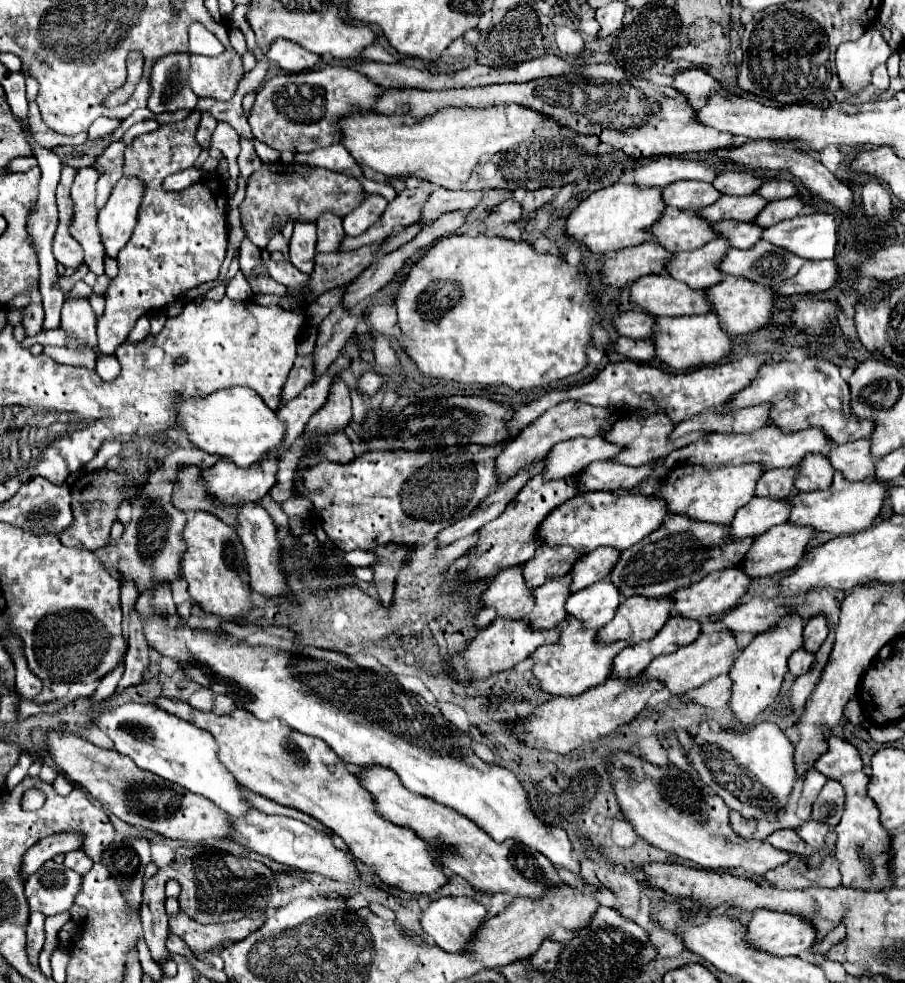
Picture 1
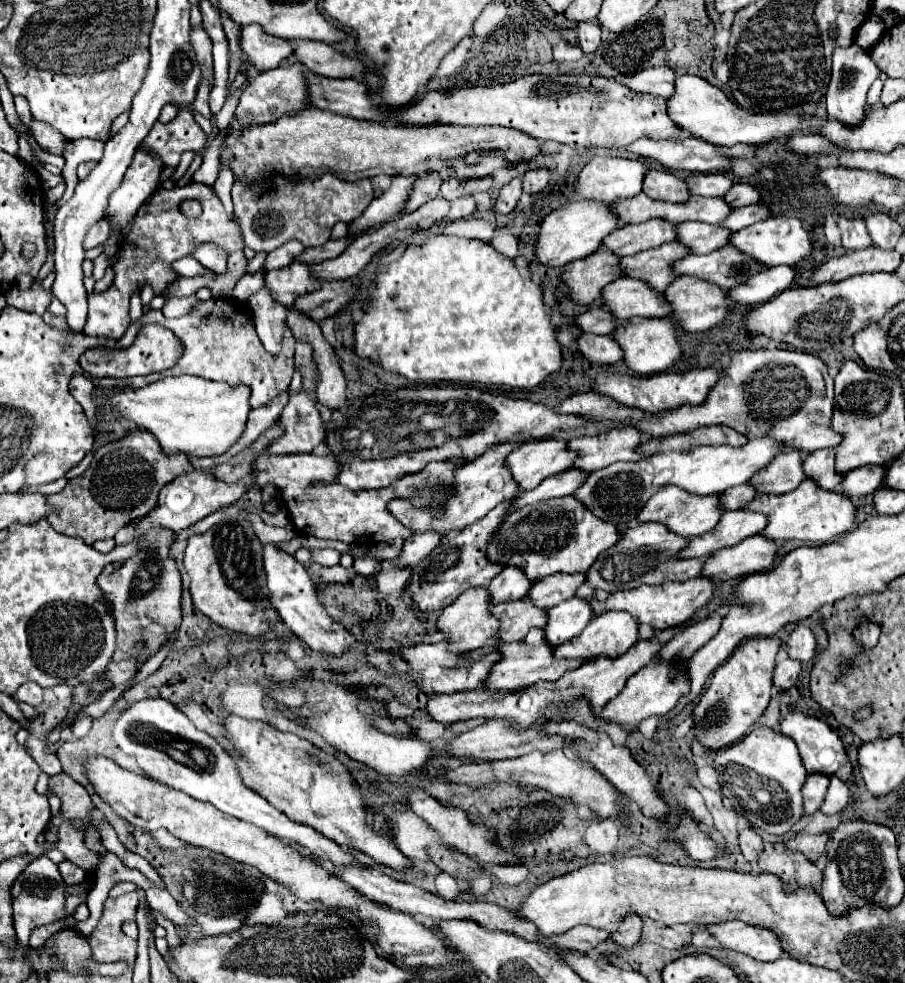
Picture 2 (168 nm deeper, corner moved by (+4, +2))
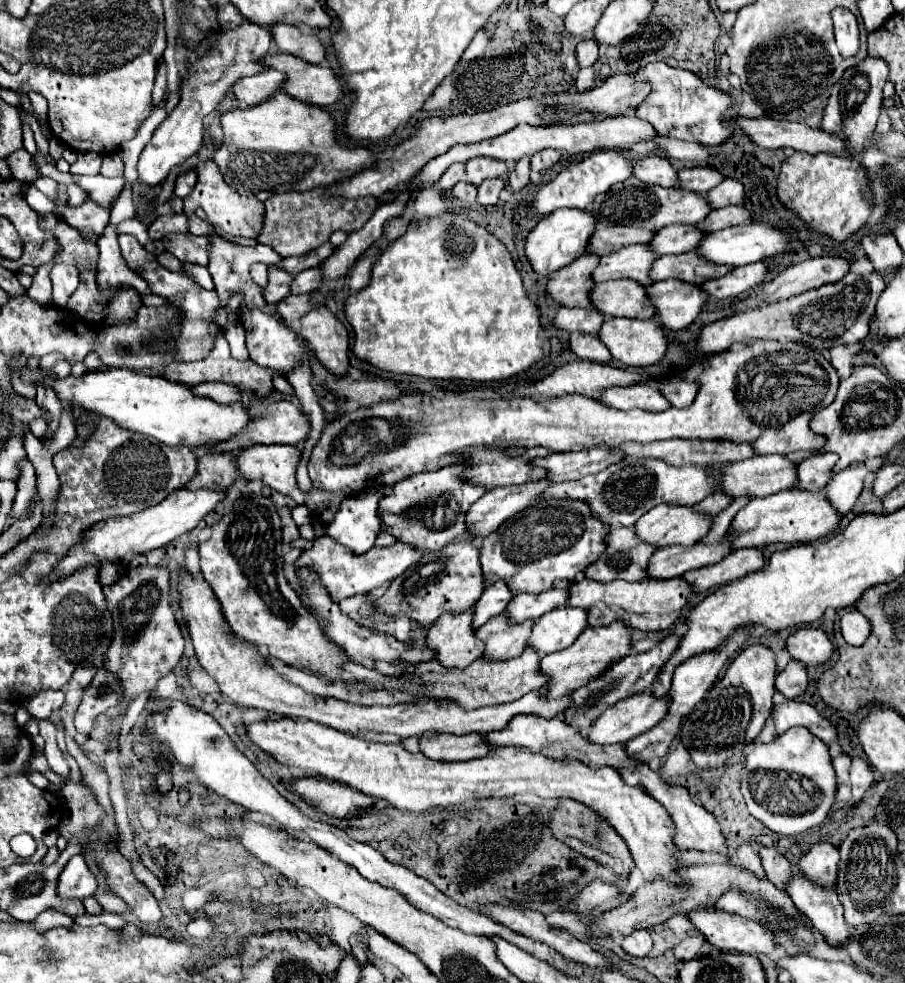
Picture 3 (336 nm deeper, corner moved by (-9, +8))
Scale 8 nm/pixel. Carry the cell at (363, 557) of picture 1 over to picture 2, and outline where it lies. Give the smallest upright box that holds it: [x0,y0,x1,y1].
[312,549,340,567]

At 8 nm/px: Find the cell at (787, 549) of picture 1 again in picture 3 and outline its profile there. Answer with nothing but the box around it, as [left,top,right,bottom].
[683,547,765,593]

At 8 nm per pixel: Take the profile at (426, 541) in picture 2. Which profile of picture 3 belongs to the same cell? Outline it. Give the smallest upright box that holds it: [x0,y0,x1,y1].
[295,535,423,601]

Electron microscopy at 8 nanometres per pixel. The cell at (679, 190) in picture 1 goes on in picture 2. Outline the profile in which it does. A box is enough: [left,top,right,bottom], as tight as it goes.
[642,169,690,203]

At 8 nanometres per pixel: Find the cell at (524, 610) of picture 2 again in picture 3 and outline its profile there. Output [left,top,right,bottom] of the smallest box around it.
[477,613,535,659]

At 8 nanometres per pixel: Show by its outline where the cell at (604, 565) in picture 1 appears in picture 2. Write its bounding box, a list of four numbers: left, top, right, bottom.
[528,573,584,609]

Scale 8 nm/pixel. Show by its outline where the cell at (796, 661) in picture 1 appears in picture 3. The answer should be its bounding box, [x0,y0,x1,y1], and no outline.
[775,659,807,699]

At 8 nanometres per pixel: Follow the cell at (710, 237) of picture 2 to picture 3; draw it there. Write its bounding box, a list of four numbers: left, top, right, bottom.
[649,225,705,255]

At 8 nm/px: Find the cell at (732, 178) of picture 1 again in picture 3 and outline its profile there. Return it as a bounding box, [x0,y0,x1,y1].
[677,167,725,193]

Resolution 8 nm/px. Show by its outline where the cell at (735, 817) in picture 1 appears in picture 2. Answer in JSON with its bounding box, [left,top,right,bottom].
[738,827,762,863]

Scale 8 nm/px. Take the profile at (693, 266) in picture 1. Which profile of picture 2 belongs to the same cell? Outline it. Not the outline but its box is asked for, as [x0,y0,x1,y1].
[620,243,686,293]

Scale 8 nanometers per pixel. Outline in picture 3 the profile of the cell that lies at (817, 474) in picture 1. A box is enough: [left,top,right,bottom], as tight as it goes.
[719,455,799,497]

